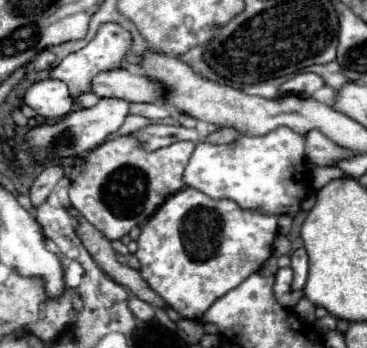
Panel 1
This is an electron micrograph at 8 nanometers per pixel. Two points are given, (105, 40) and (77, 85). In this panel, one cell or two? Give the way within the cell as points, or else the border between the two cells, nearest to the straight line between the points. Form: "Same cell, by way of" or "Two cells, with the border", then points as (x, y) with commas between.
Same cell, by way of (92, 62)

